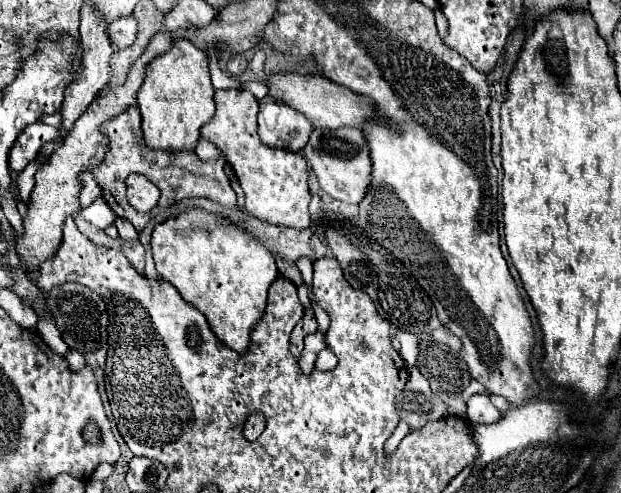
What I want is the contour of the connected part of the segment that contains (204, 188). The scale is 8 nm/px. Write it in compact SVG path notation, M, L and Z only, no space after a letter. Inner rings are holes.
M136 106L122 112L120 116L112 118L102 126L102 132L110 138L108 152L100 166L92 168L94 178L98 180L102 188L102 196L112 208L112 212L118 218L133 219L134 209L126 198L125 180L128 174L138 172L148 176L148 180L160 188L160 210L166 210L172 206L172 202L184 200L184 198L210 198L222 206L228 206L232 210L240 210L236 206L236 192L230 186L230 180L224 174L224 160L212 160L202 162L194 152L154 152L148 150L142 144L142 132L140 132L140 112Z

